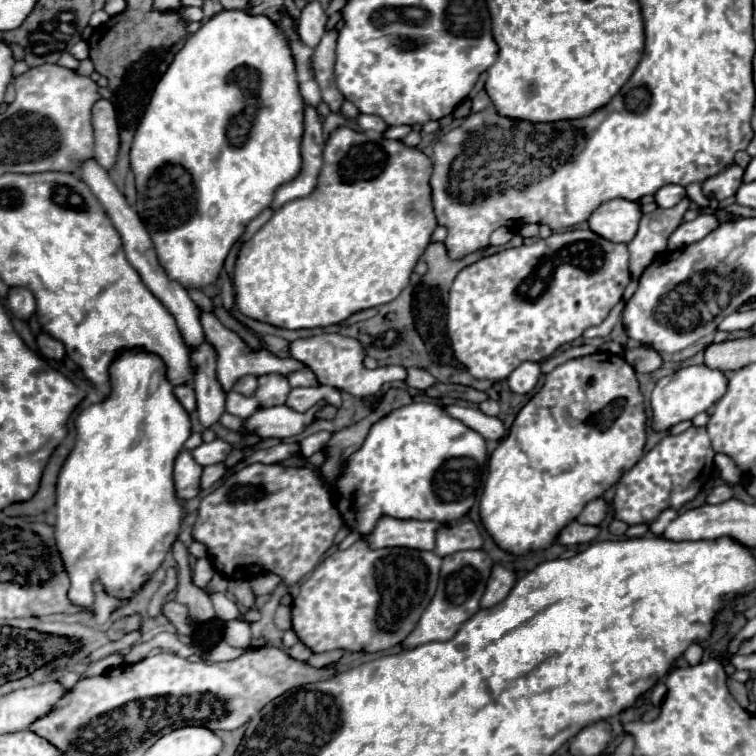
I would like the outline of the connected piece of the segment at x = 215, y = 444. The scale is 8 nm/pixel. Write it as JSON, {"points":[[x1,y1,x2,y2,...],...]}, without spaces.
{"points":[[214,439,212,443,202,443,200,447,196,447,196,449,192,451,192,457,194,457,196,463,200,463,202,467,208,467,208,465,224,463,224,459,228,457,230,451,232,451,232,445,230,445,228,441]]}

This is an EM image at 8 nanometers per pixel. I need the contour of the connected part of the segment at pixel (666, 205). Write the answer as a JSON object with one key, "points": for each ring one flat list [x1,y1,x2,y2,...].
{"points":[[666,185,660,191,656,191,654,201,658,207,662,209,670,209,674,207,682,197,686,197,686,189,682,185]]}

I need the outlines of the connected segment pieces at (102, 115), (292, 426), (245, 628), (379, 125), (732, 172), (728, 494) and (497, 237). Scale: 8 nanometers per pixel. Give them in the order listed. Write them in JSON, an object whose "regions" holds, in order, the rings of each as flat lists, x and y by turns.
{"regions":[[[100,99,92,109,92,125,94,125,94,159,110,171,116,163,116,155,120,151,120,129,116,121,114,105,106,99]],[[276,405,268,409,260,409,246,419,246,429,264,439,290,439,306,431,316,421,316,411,308,409,298,413,288,405]],[[226,621,224,623,224,641,232,647,250,647,250,625,244,621]],[[360,115,360,117,358,117,358,125,360,125,364,131,374,129,374,131,378,131,378,133,382,133,382,131,388,127,378,115]],[[732,165,726,171,722,171,722,173,714,175,714,177,710,177,710,179,706,179,702,183,702,191,704,191,704,195,708,199,716,199,716,201,728,199,740,187,742,177,744,177,744,169,738,167,738,165]],[[720,485,720,487,716,487,710,495,708,495,708,503,724,503,724,501,728,501,728,499,732,499,734,497,734,491,732,491,732,485]],[[508,227,496,229,490,236,490,246,500,246,509,242,514,236,514,231]]]}

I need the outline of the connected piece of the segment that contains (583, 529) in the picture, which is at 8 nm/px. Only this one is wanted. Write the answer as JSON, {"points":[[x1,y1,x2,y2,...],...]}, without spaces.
{"points":[[578,521,568,523,556,537,560,545,578,545,578,543,590,543,598,535,598,527,592,525,580,525]]}

